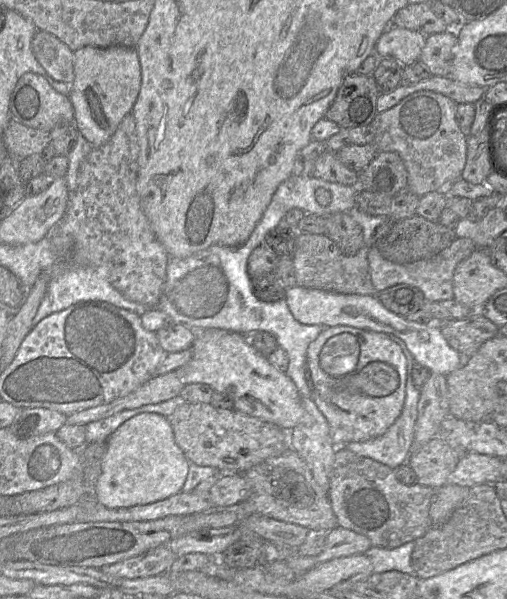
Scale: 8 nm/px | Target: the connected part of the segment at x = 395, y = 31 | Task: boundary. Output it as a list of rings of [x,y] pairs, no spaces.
[[[390,24],[375,44],[379,58],[394,58],[403,65],[419,60],[426,35]]]

